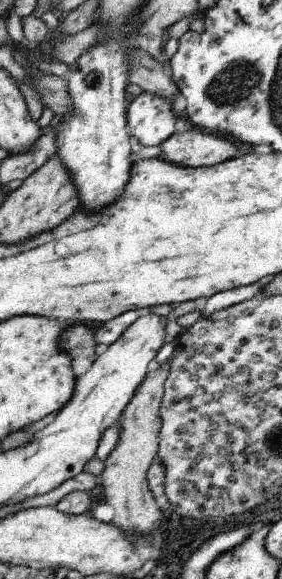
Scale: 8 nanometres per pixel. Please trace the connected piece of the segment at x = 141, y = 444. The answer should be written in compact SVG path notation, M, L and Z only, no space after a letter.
M167 361L160 363L156 368L149 368L140 386L119 414L117 423L120 424L120 430L117 443L102 461L103 470L98 477L98 483L103 488L102 503L113 507L114 514L109 523L118 527L124 534L149 536L152 529L159 528L163 517L148 488L146 471L158 450L157 436L160 428L158 409L169 366Z

